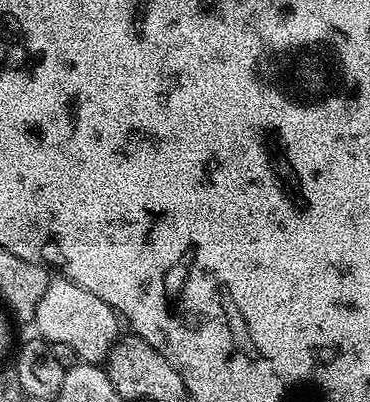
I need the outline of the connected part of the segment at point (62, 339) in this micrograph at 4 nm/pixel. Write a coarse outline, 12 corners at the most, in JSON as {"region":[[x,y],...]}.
{"region":[[51,278],[33,326],[101,364],[120,316],[96,293]]}

